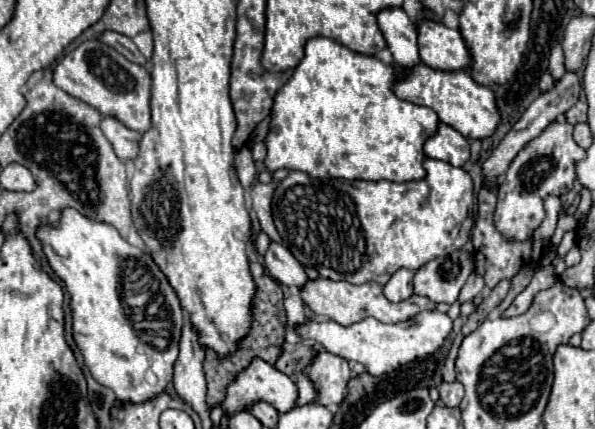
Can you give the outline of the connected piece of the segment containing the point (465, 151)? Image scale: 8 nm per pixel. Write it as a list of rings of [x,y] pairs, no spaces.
[[[440,121],[436,133],[426,139],[424,153],[432,159],[448,161],[454,167],[462,167],[470,159],[470,145],[462,133]]]

